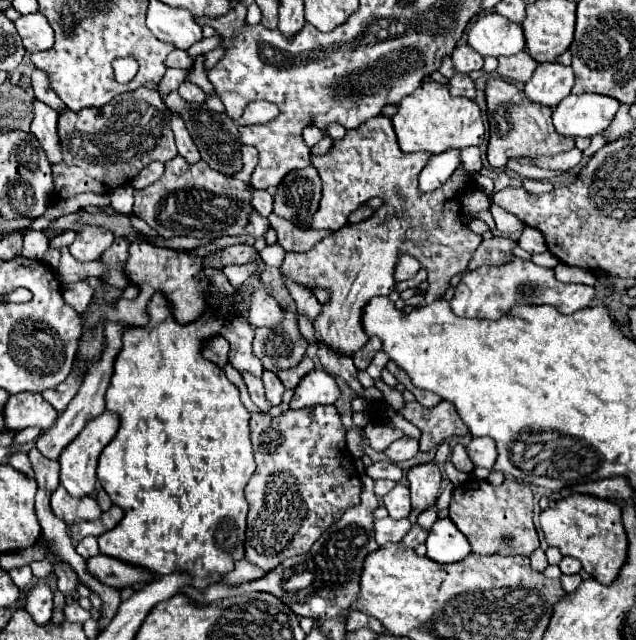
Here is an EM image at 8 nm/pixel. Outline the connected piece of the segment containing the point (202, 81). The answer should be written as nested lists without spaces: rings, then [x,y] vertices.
[[[198,55],[198,57],[194,59],[194,67],[190,69],[186,81],[198,85],[206,94],[214,92],[214,87],[208,80],[208,71],[206,71],[206,67],[204,67],[204,55]]]

